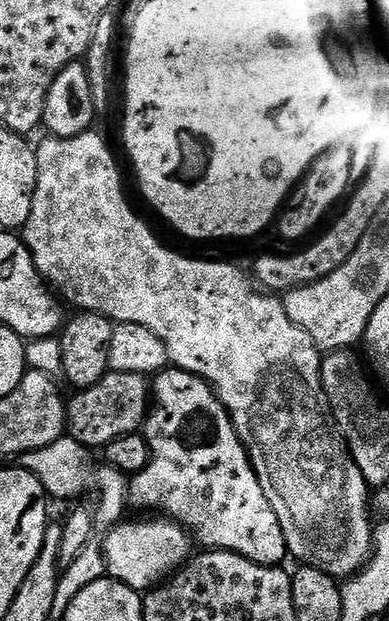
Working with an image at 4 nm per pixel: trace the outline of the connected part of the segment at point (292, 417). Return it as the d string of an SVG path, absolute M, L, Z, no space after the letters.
M95 133L78 134L72 138L47 136L44 137L45 140L40 146L34 147L37 160L37 184L33 192L33 212L29 212L29 220L23 225L21 237L27 244L27 250L31 253L36 268L39 269L39 275L43 277L43 281L47 283L48 287L54 288L56 291L59 289L58 293L64 299L67 297L75 305L76 311L103 314L116 324L120 322L141 324L141 328L153 332L153 336L157 336L157 340L161 340L161 344L167 349L167 361L174 369L184 370L202 378L215 391L220 404L226 408L239 441L247 449L247 458L261 484L261 492L265 492L265 500L269 500L269 508L273 508L273 512L277 512L277 520L281 524L281 532L285 536L288 555L292 559L295 557L299 564L325 572L333 579L350 580L354 578L371 561L373 553L373 522L371 526L369 494L367 498L369 487L365 476L361 476L357 464L351 459L350 450L341 441L325 413L319 385L319 363L321 361L319 347L304 330L291 323L282 301L278 297L260 292L253 285L252 279L248 275L247 279L237 267L230 266L227 262L206 262L203 258L186 258L183 254L174 254L173 251L166 250L151 235L150 228L131 211L131 206L127 203L126 196L123 195L119 166L115 163L115 158L111 155L106 140Z

